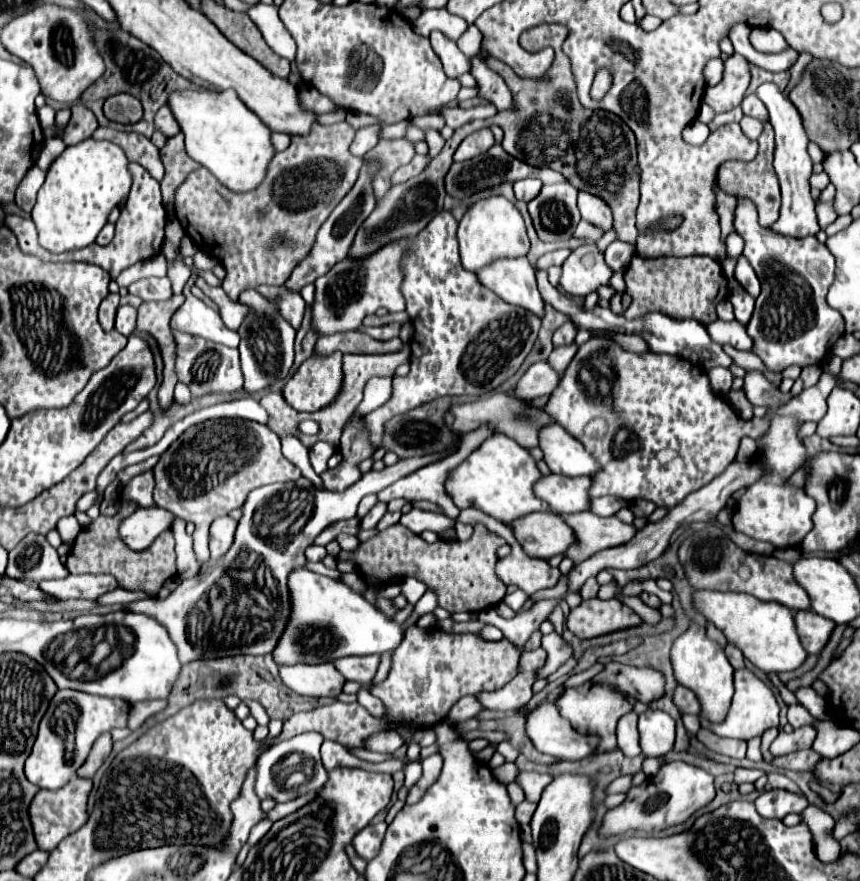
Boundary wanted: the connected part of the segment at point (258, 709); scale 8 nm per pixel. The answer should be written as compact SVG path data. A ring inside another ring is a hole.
M245 700L244 703L247 704L247 706L249 707L251 715L255 718L258 725L268 725L270 718L265 708L263 708L263 706L259 704L259 702L254 700Z

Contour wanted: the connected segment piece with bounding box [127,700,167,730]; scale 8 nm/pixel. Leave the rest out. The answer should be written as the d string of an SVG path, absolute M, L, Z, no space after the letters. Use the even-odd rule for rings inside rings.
M147 700L147 702L137 702L137 704L131 704L131 710L129 710L129 718L127 718L127 726L131 730L137 730L149 716L153 716L155 712L163 710L165 708L165 700Z

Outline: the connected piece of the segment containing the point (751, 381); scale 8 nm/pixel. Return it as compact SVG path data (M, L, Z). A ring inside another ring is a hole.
M747 372L743 390L755 406L779 406L781 402L781 392L761 372Z

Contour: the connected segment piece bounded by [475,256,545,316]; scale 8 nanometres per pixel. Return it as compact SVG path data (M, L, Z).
M525 256L519 258L497 258L477 272L479 282L495 292L499 298L513 306L523 306L525 310L543 316L545 304L537 290L535 270Z

